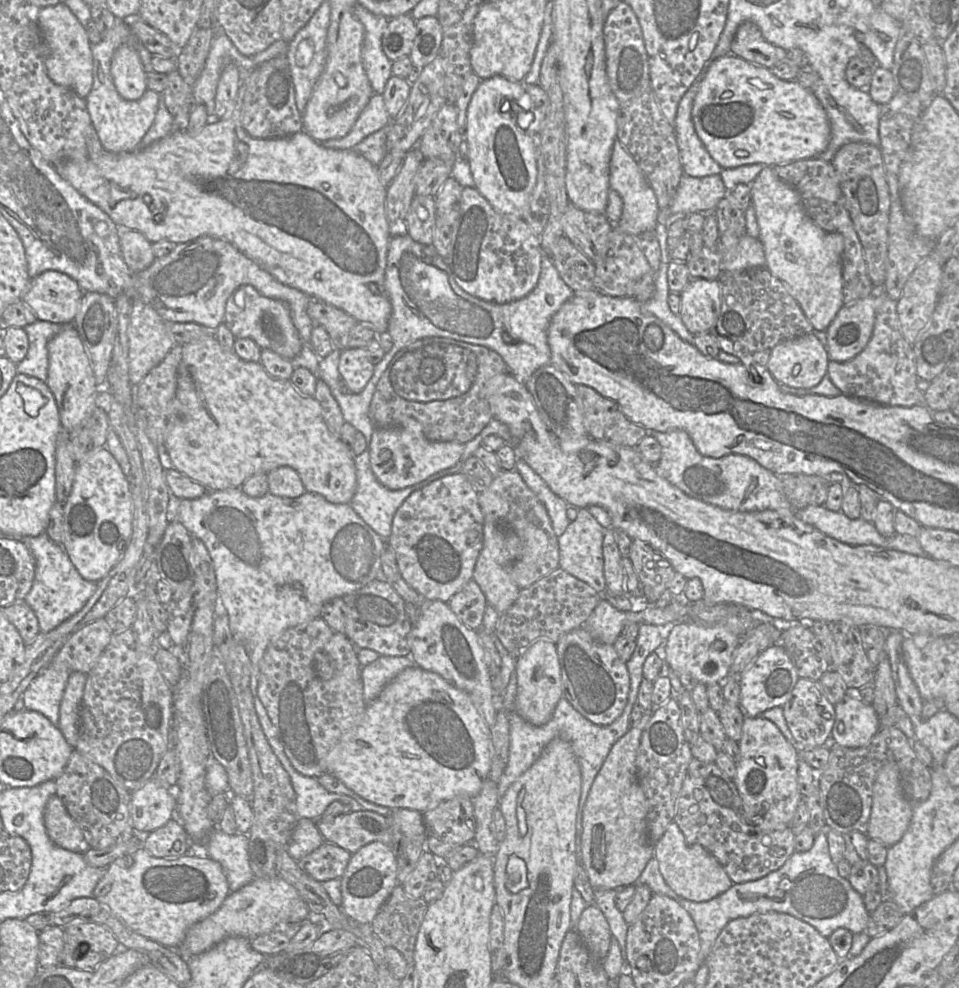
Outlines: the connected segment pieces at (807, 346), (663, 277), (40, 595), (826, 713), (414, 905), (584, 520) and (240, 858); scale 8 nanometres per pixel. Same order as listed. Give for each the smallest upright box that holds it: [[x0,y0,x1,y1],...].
[[766,332,829,389],[641,225,695,344],[16,533,97,632],[783,677,836,749],[371,885,427,965],[558,508,606,594],[201,828,254,893]]

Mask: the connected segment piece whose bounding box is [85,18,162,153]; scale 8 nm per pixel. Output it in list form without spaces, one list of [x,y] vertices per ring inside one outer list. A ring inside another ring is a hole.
[[[116,18],[113,28],[107,33],[106,37],[97,44],[91,44],[93,86],[85,98],[85,102],[91,124],[98,135],[103,150],[111,153],[130,153],[137,150],[141,140],[154,122],[162,97],[161,94],[149,89],[136,101],[125,100],[119,95],[111,76],[110,67],[115,50],[123,44],[132,46],[138,52],[146,73],[154,71],[151,65],[152,54],[144,47],[123,19]]]

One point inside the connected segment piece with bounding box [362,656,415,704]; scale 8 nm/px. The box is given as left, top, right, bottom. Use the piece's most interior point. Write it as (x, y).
(375, 676)

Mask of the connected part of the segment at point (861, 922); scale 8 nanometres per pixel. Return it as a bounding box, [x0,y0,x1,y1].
[636,831,871,963]

